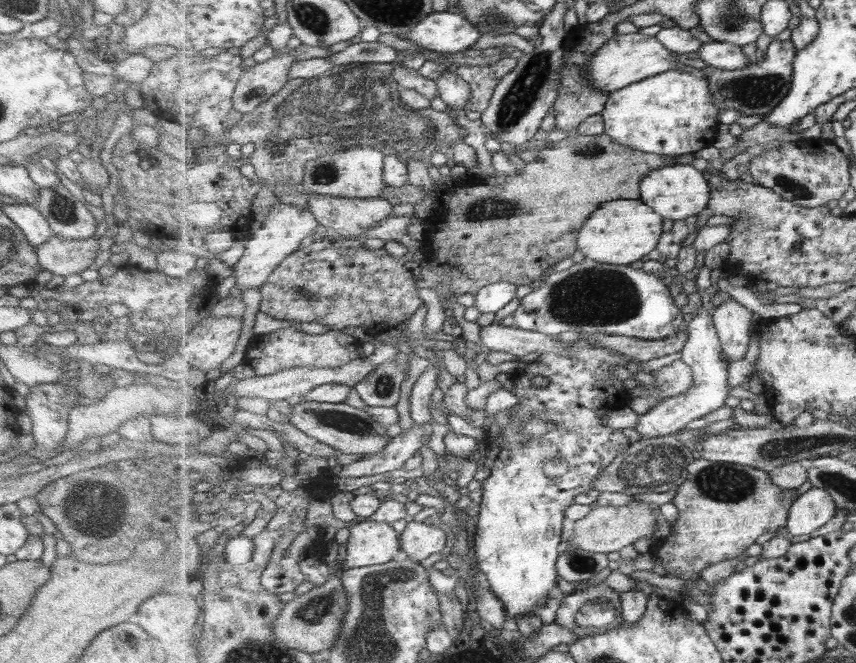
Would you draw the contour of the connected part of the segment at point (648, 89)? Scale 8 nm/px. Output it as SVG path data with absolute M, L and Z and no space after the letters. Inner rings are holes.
M671 70L611 93L602 113L605 134L634 151L668 155L699 152L716 142L719 106L707 78Z

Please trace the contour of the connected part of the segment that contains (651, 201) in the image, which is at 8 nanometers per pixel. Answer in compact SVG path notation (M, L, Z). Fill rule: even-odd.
M671 164L643 174L643 178L645 180L641 182L641 200L645 201L645 204L648 204L655 212L672 221L697 216L699 212L708 208L712 199L712 187L706 174L689 164Z

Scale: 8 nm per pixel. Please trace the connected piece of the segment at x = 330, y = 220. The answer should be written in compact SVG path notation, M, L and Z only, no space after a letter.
M314 192L308 194L309 209L320 224L343 239L346 236L360 236L393 214L394 204L383 196L341 198Z

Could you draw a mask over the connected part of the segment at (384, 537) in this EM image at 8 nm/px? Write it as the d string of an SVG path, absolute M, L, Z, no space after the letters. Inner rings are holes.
M360 520L349 530L342 569L385 564L395 560L395 554L401 551L401 534L391 524Z

